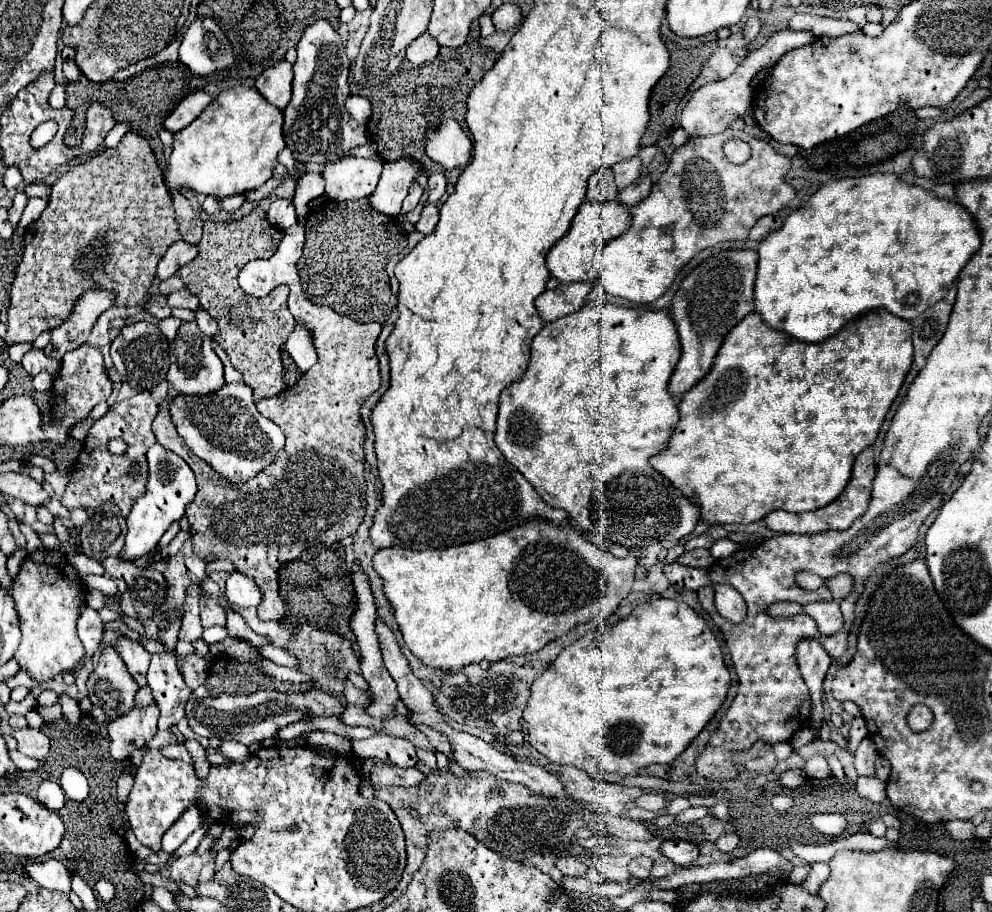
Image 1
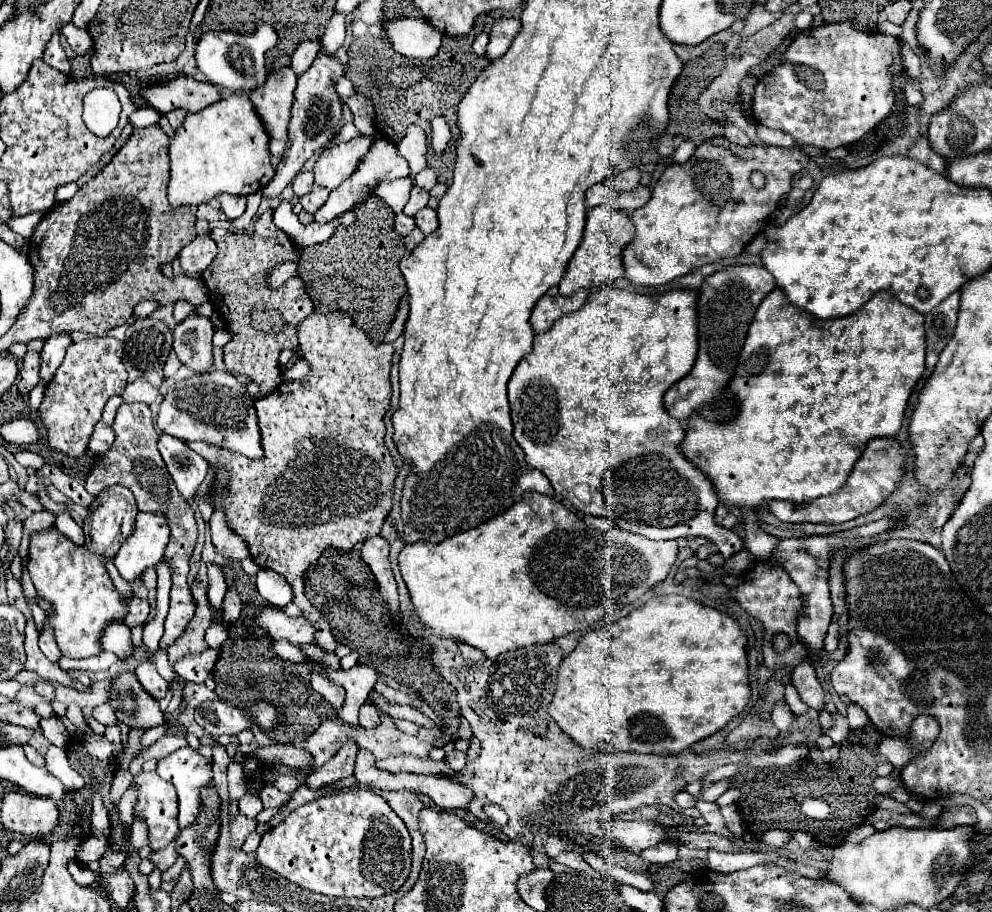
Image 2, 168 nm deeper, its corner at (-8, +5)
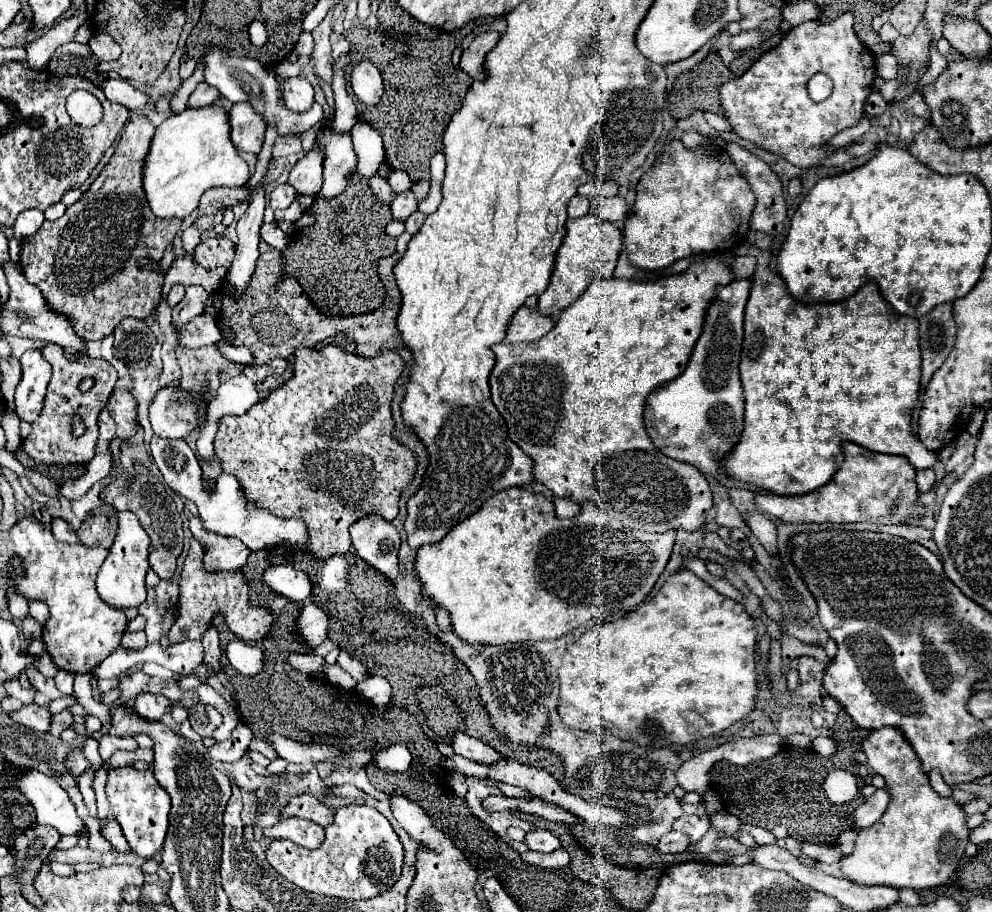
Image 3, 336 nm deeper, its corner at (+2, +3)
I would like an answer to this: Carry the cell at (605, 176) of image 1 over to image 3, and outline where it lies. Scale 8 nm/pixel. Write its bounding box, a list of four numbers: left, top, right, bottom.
[567,195,591,217]

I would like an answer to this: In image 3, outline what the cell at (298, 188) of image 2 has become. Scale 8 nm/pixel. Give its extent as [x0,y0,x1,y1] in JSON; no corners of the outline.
[269,183,297,209]

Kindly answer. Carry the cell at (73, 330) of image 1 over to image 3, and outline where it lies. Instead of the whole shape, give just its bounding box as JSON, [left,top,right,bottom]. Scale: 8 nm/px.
[15,349,51,423]

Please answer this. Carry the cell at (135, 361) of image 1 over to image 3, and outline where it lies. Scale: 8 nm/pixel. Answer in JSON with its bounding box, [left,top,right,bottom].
[113,317,157,369]

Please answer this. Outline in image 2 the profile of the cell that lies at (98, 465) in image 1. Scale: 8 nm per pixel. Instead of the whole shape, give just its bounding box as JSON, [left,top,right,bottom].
[85,403,197,649]

